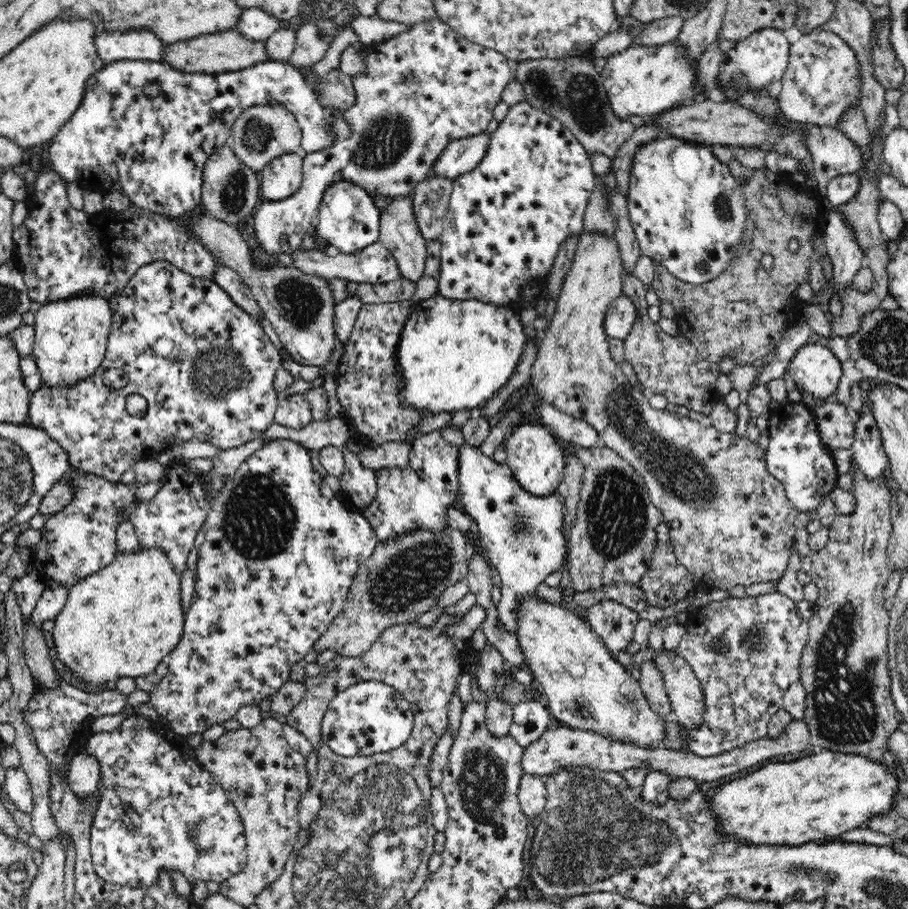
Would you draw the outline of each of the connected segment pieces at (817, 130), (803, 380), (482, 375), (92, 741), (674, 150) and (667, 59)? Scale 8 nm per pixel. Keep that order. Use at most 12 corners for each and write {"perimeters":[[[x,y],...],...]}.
{"perimeters":[[[812,127],[807,147],[817,188],[858,174],[862,147],[835,127]],[[813,342],[787,376],[823,404],[835,394],[842,362]],[[439,295],[396,348],[401,404],[475,415],[516,372],[519,313]],[[132,711],[89,735],[96,874],[150,889],[247,863],[187,737]],[[674,136],[635,154],[641,254],[717,278],[747,220],[735,176]],[[674,42],[628,47],[601,76],[627,120],[691,103],[695,72]]]}

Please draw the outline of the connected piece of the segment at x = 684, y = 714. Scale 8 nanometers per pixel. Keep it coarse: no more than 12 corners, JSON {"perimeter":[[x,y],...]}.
{"perimeter":[[662,650],[673,710],[686,729],[700,727],[707,703],[693,668]]}

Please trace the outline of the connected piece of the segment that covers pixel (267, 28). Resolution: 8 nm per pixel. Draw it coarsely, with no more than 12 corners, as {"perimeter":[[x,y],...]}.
{"perimeter":[[259,8],[244,9],[234,28],[250,41],[265,40],[281,22]]}

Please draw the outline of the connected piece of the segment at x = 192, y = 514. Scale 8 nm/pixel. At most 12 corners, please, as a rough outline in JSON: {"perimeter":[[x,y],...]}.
{"perimeter":[[174,458],[151,501],[128,512],[144,550],[187,568],[212,498]]}

